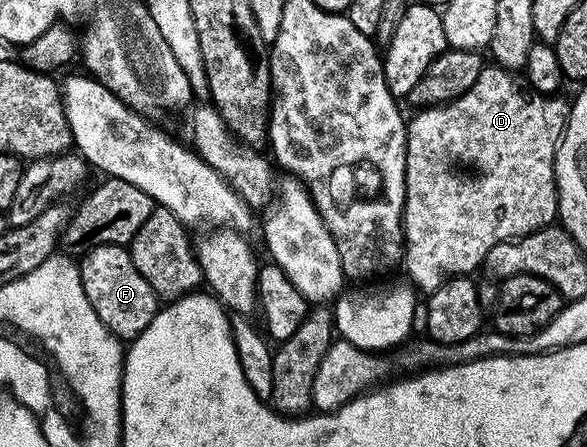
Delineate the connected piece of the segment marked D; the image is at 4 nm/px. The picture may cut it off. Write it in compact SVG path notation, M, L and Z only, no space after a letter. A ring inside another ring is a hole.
M485 65L482 73L478 73L478 81L470 85L466 93L447 103L425 107L415 112L416 116L407 120L408 140L406 141L406 197L404 198L404 257L402 267L408 270L407 278L420 293L431 293L439 289L448 279L472 273L475 267L483 264L486 253L507 239L519 239L531 231L540 231L549 226L557 218L558 200L556 197L556 149L560 145L560 136L564 133L564 125L568 121L570 110L567 102L556 99L555 94L542 95L531 87L516 80L517 76L504 67Z

